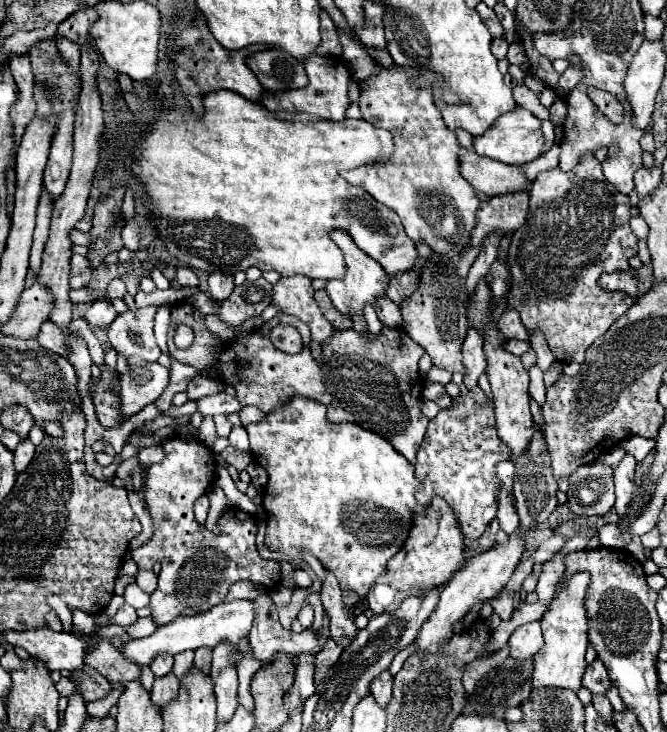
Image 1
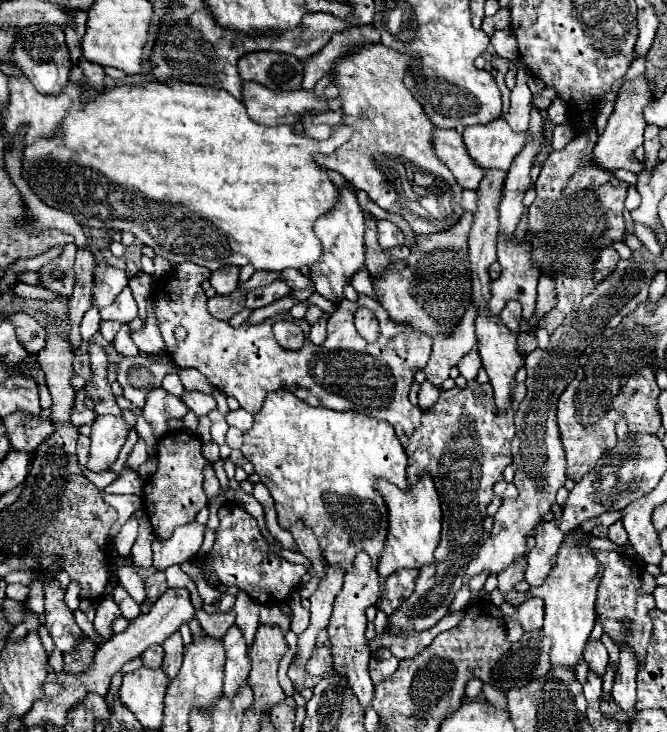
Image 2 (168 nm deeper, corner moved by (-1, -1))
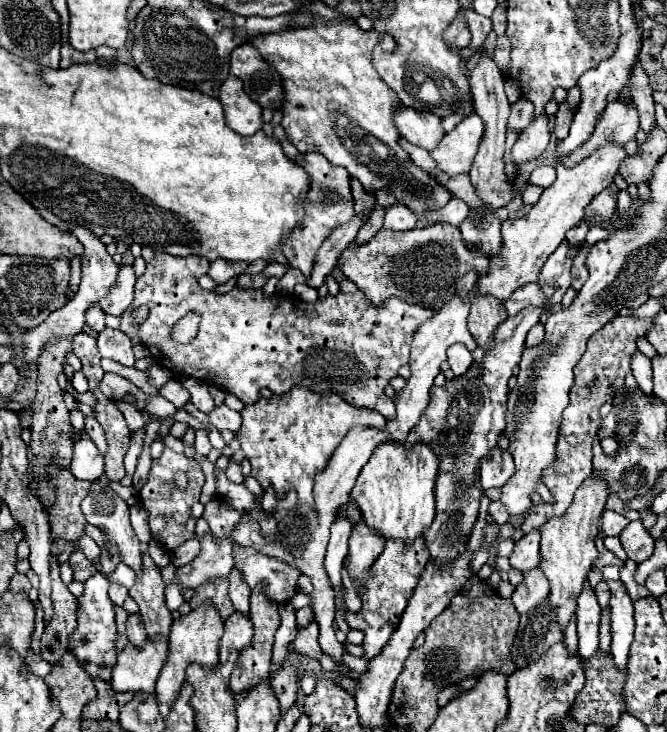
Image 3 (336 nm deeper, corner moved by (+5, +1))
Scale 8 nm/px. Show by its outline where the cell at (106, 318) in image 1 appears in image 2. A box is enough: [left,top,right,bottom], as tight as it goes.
[100,286,138,324]

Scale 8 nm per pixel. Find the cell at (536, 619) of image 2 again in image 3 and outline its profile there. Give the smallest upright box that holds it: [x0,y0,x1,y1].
[512,568,548,614]

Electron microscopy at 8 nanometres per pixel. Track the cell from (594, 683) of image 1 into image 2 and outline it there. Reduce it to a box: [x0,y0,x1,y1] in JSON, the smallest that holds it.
[584,640,608,676]

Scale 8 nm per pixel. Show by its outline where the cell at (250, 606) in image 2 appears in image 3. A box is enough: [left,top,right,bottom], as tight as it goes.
[228,570,250,614]

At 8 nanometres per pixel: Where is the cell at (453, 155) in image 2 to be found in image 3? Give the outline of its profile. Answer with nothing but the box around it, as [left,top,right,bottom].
[396,108,444,152]

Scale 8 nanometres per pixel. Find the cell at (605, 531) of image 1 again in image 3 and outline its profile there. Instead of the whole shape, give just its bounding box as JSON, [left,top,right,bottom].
[602,510,630,536]

